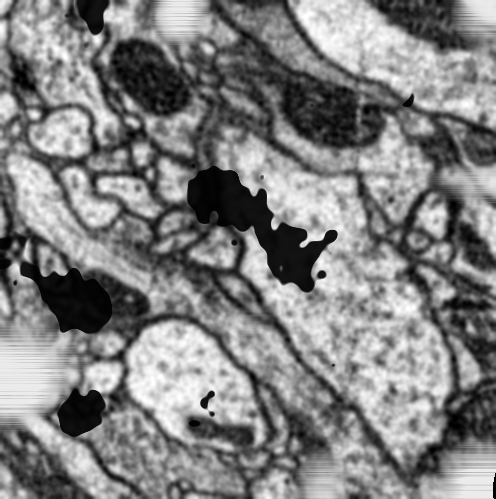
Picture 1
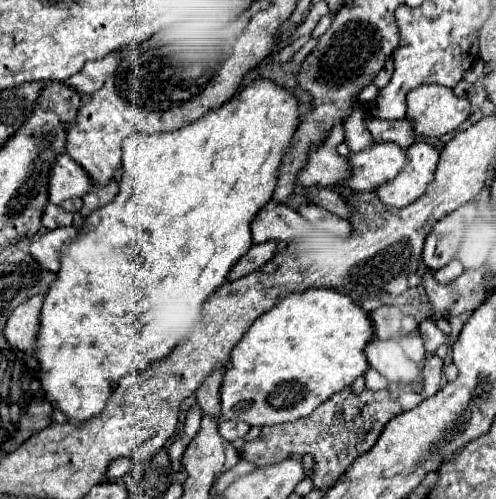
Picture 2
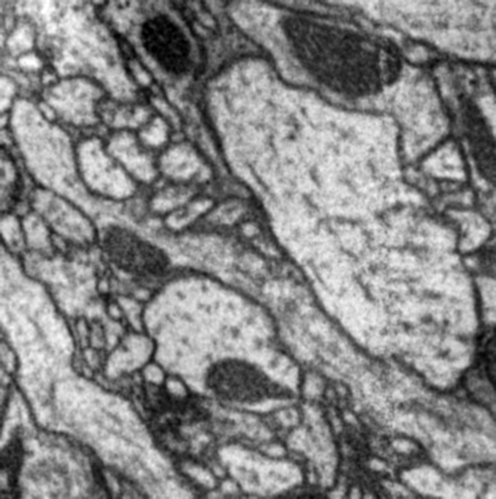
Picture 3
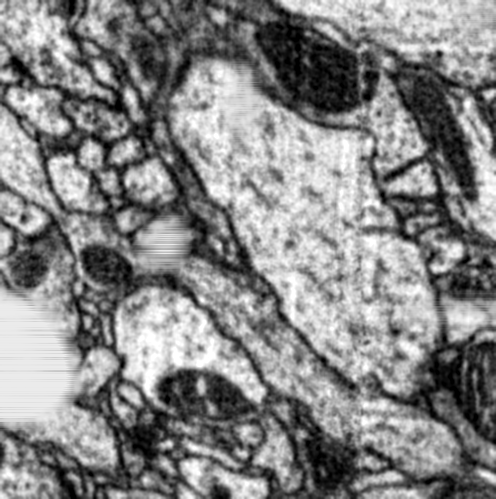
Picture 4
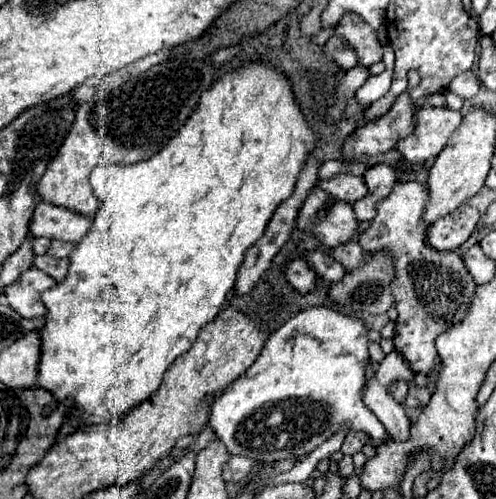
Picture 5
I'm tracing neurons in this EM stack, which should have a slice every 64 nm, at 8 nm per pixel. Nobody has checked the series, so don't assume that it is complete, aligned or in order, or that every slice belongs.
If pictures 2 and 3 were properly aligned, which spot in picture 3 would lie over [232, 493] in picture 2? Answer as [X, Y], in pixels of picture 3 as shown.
[296, 478]

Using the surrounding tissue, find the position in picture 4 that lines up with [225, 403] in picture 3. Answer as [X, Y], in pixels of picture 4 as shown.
[194, 416]

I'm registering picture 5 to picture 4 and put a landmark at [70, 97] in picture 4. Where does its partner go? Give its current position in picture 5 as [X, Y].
[393, 123]

